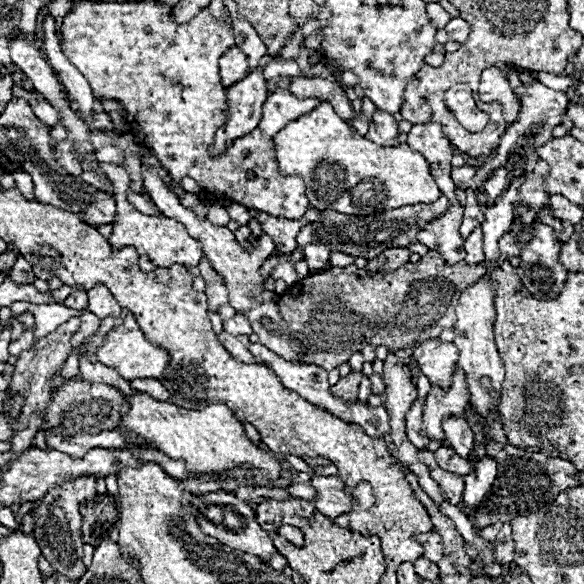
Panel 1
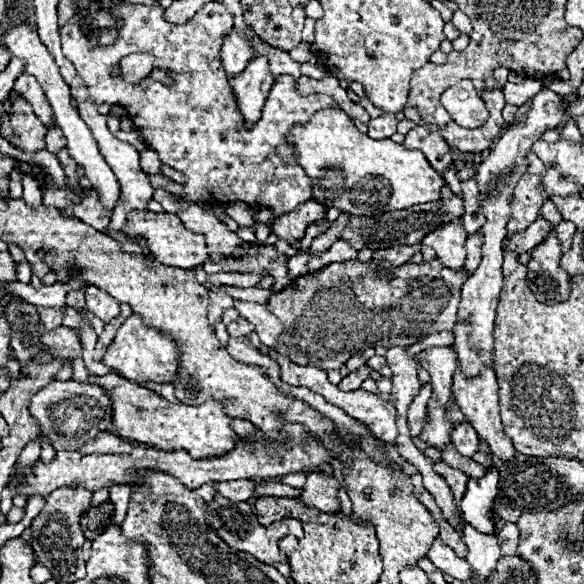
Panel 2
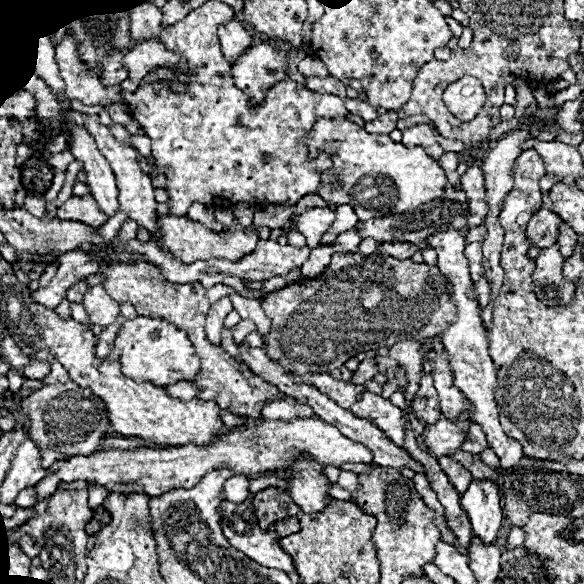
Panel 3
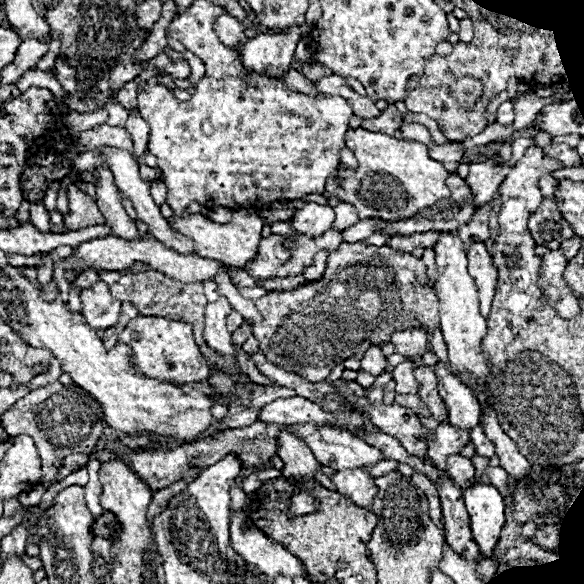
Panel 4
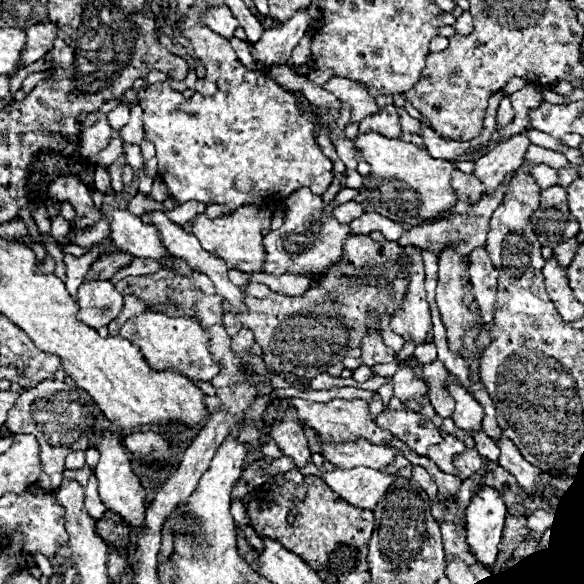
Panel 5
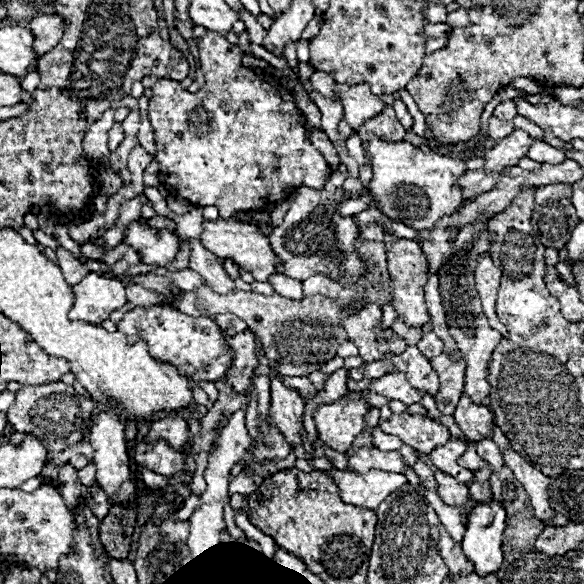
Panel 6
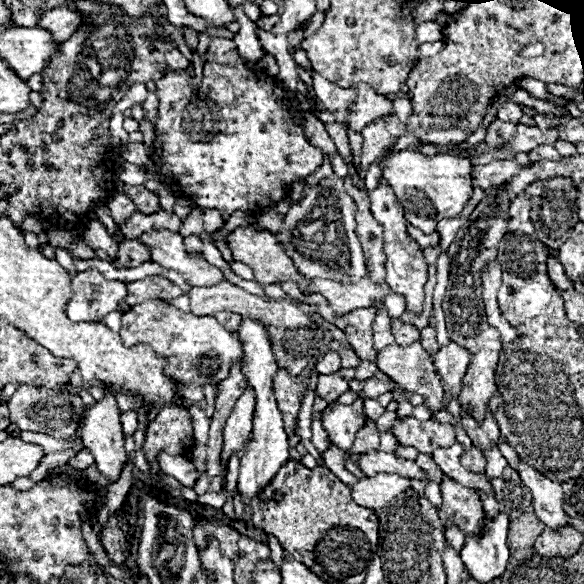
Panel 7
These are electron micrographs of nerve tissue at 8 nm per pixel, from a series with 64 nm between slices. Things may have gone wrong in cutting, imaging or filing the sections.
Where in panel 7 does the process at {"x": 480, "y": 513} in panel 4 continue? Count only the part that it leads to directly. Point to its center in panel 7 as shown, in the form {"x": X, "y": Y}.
{"x": 485, "y": 554}

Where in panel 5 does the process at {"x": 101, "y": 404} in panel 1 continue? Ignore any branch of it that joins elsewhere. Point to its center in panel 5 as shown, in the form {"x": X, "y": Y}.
{"x": 64, "y": 419}

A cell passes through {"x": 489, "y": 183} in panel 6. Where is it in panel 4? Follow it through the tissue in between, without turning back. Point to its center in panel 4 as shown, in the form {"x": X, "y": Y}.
{"x": 439, "y": 218}

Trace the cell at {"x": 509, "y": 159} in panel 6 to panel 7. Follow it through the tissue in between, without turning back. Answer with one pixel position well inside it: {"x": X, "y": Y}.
{"x": 525, "y": 139}

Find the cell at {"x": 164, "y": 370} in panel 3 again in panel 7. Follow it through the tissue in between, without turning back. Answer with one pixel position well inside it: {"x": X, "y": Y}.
{"x": 198, "y": 351}

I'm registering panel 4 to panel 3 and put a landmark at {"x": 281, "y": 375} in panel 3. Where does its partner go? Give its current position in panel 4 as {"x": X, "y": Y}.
{"x": 281, "y": 375}

